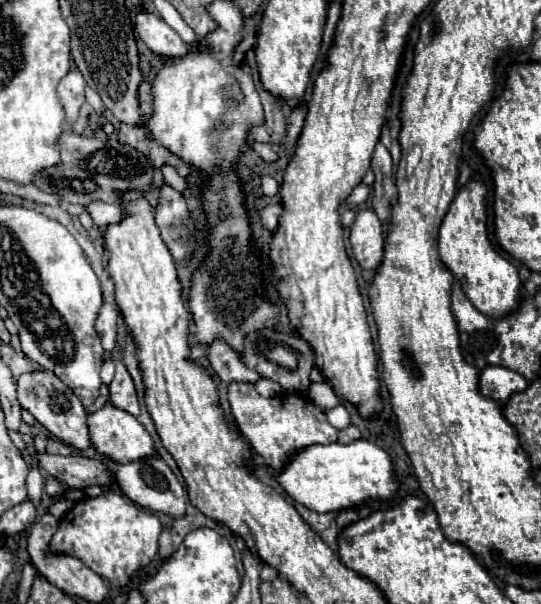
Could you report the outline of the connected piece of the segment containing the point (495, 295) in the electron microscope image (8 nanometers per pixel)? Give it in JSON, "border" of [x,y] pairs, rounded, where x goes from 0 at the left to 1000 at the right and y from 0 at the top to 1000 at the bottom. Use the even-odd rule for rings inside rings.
{"border":[[[871,298],[848,311],[811,377],[811,424],[815,434],[848,460],[863,493],[893,520],[930,523],[956,510],[963,464],[956,444],[908,407],[900,387],[900,305],[893,298]]]}

